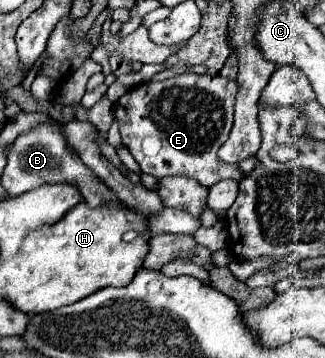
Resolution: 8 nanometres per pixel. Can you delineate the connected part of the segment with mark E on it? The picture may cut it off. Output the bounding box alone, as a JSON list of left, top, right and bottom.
[115,75,241,187]

